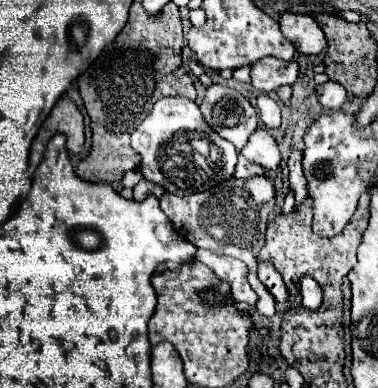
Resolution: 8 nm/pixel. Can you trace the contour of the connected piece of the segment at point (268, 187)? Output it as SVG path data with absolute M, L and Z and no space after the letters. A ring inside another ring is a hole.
M254 176L248 180L230 178L208 192L196 192L190 196L176 196L176 194L164 192L164 196L160 198L160 208L170 218L174 230L180 232L180 236L188 240L190 244L194 244L196 248L206 248L216 254L234 256L246 262L250 268L248 282L252 290L258 294L256 310L262 316L268 316L268 318L274 316L276 300L268 292L268 288L258 280L258 272L256 272L256 250L264 246L266 222L274 208L274 182L270 178L266 176ZM246 210L250 210L250 216L246 214ZM218 212L224 212L220 222L218 222Z

